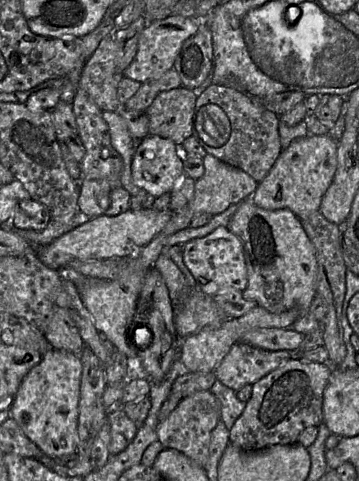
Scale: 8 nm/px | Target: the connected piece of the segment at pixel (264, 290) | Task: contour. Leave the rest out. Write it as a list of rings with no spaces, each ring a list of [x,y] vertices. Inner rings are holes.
[[[246,199],[239,203],[227,228],[241,240],[244,248],[248,284],[242,292],[243,297],[271,313],[297,307],[301,316],[291,328],[303,335],[316,330],[319,321],[308,312],[316,295],[317,260],[301,220],[288,209],[265,210]]]

